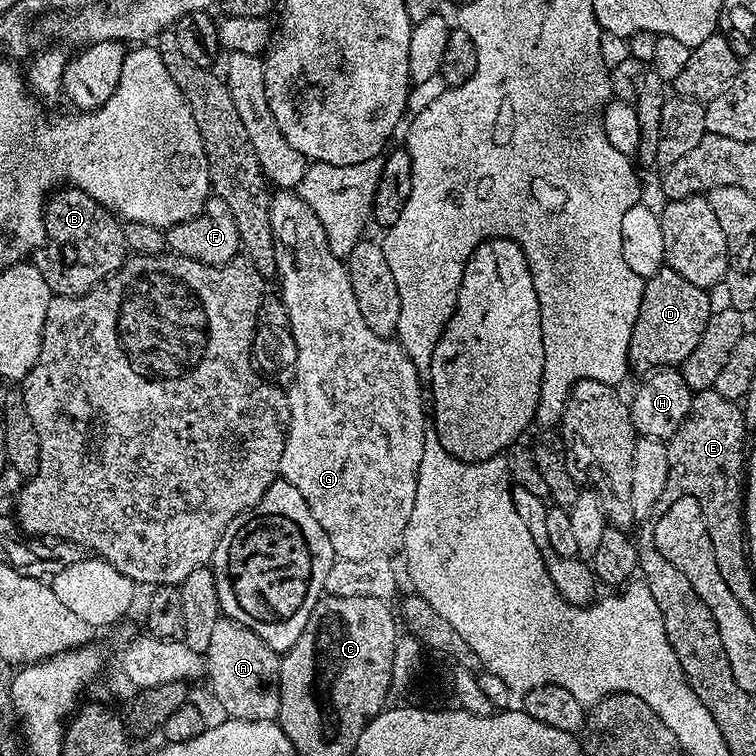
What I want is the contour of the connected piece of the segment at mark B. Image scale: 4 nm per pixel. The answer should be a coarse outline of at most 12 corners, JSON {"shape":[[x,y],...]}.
{"shape":[[68,186],[44,206],[57,296],[81,296],[129,255],[124,224]]}

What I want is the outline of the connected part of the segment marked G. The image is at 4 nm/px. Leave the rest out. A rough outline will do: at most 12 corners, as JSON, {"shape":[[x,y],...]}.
{"shape":[[272,194],[280,476],[341,560],[403,549],[426,396],[313,210]]}

